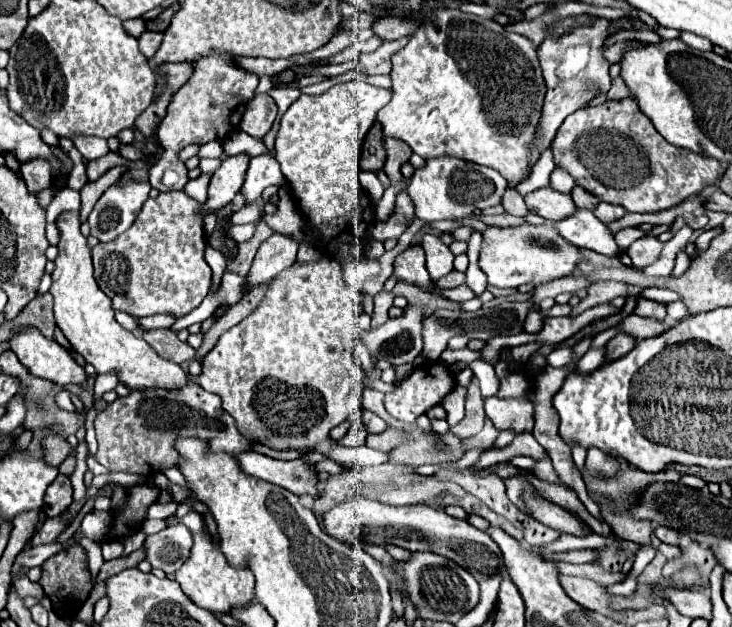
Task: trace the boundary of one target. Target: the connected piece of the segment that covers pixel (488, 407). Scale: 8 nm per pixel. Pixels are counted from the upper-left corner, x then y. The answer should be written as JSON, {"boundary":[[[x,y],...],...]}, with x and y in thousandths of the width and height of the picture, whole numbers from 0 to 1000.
{"boundary":[[[663,635],[663,660],[682,686],[701,683],[704,689],[728,683],[728,644],[723,635]]]}

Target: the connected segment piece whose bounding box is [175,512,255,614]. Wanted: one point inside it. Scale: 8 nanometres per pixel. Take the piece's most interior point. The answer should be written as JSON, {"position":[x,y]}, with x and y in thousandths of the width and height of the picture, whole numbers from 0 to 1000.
{"position":[283,920]}

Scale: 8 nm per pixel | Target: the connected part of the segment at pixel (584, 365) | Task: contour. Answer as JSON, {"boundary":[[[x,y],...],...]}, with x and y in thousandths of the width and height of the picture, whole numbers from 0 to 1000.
{"boundary":[[[807,555],[807,558],[796,568],[796,574],[788,577],[788,593],[791,593],[791,596],[805,596],[805,593],[816,590],[816,587],[824,581],[824,574],[827,574],[827,555],[821,555],[821,558],[810,558],[810,555]]]}

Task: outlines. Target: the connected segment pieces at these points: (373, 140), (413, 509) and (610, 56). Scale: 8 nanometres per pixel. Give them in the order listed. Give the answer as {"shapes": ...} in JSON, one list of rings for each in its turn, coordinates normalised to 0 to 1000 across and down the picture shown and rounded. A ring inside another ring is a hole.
{"shapes":[[[[512,198],[504,207],[504,217],[499,220],[499,230],[493,233],[493,271],[520,271],[526,265],[529,242],[523,236],[523,204],[520,198]]],[[[488,791],[444,817],[439,826],[439,836],[455,858],[474,868],[485,868],[485,871],[493,871],[496,864],[510,864],[518,871],[540,868],[564,880],[567,877],[602,880],[605,887],[613,887],[619,896],[630,900],[654,928],[665,925],[668,919],[676,919],[687,906],[684,877],[665,848],[652,845],[638,829],[611,823],[602,810],[592,810],[583,804],[526,807],[526,804]]],[[[848,67],[848,70],[837,70],[835,77],[829,77],[829,80],[824,83],[827,96],[829,96],[832,102],[840,102],[840,99],[846,99],[846,96],[848,96],[848,83],[851,83],[851,77],[857,77],[857,73],[859,73],[857,67]]]]}

